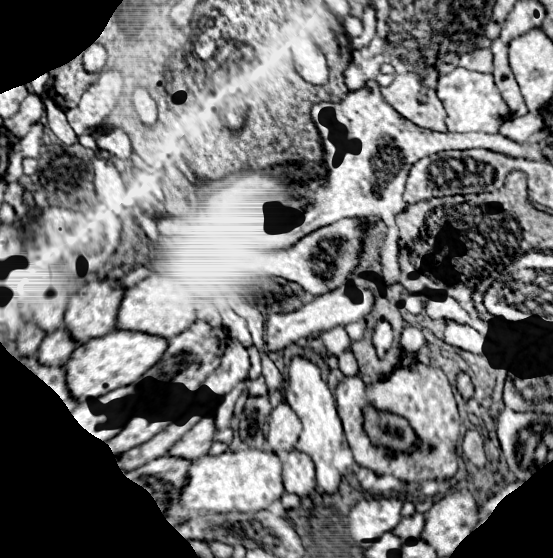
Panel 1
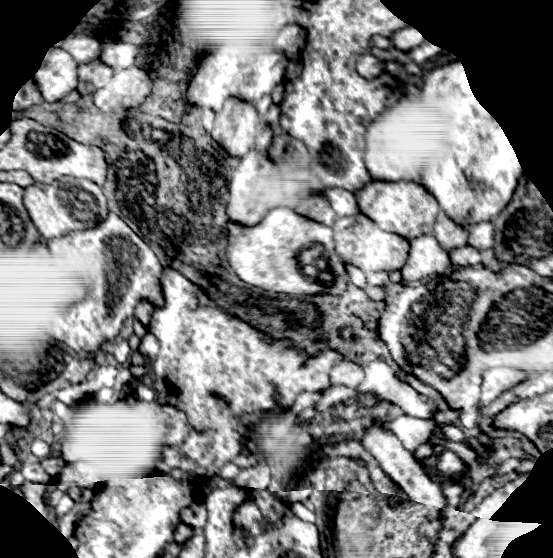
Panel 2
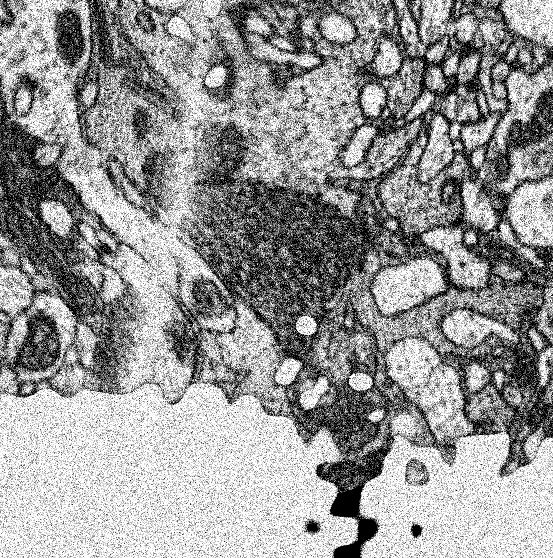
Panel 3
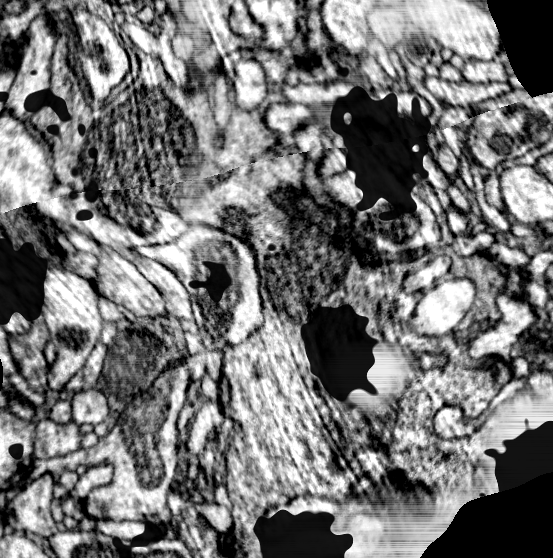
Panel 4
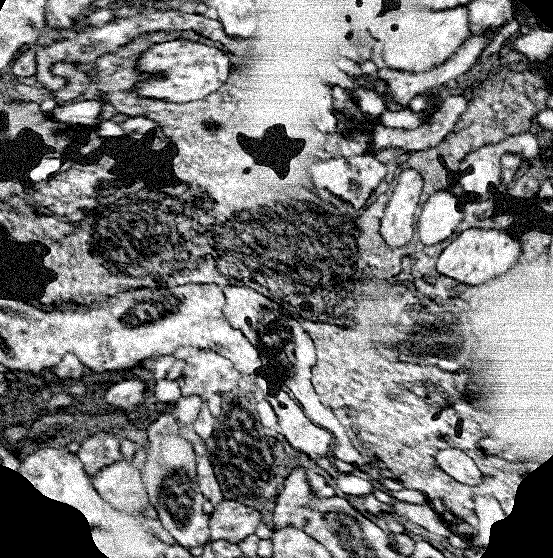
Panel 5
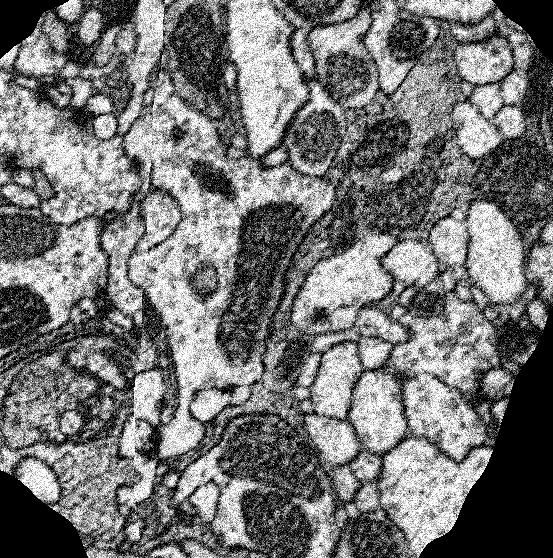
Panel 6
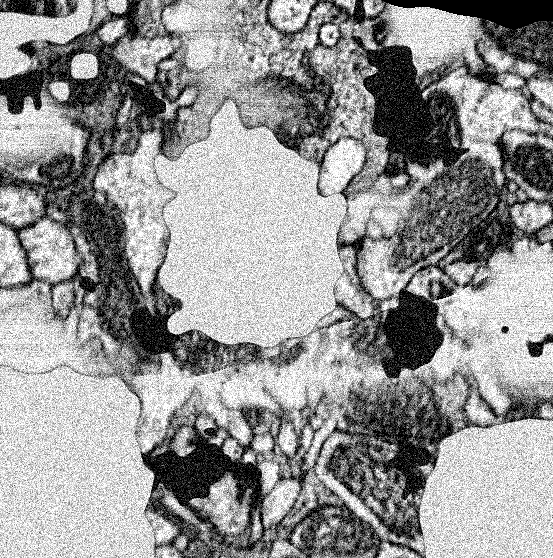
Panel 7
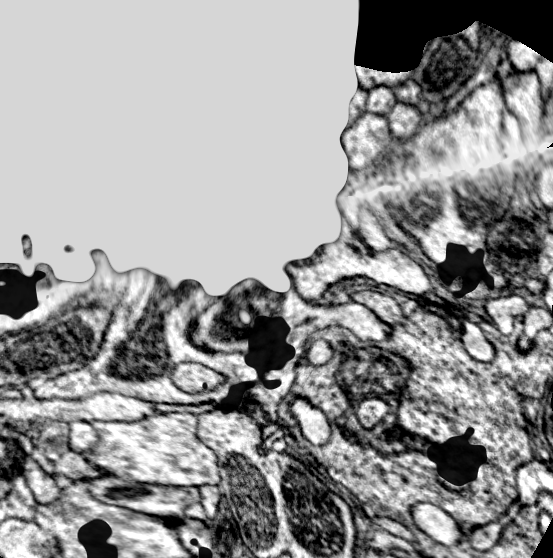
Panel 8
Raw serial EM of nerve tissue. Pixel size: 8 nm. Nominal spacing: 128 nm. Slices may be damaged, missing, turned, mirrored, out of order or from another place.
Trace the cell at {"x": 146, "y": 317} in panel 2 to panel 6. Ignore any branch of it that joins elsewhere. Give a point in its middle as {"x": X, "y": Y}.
{"x": 273, "y": 158}

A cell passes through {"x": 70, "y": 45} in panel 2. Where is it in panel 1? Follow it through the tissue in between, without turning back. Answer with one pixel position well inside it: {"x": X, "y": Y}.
{"x": 418, "y": 557}

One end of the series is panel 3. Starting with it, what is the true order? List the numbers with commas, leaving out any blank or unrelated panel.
3, 5, 4, 1, 7, 8, 6, 2

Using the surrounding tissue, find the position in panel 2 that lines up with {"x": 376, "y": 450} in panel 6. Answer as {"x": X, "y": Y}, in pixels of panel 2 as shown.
{"x": 445, "y": 205}

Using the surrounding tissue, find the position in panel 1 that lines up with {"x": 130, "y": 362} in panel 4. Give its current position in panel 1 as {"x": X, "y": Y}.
{"x": 457, "y": 25}

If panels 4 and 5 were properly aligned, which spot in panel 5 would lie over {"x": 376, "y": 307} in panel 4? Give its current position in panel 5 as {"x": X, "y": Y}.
{"x": 392, "y": 259}

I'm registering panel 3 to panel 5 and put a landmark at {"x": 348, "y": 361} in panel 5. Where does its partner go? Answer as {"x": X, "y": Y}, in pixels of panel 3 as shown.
{"x": 262, "y": 369}

